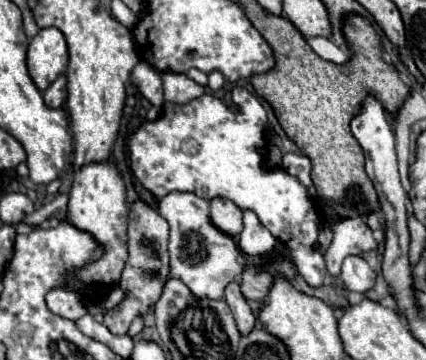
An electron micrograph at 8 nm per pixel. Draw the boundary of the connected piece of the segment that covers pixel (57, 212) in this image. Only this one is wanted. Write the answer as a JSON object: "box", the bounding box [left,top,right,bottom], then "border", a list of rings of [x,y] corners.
{"box":[25,194,67,224],"border":[[[57,194],[53,198],[53,202],[47,202],[43,204],[39,210],[35,210],[31,216],[25,218],[27,224],[39,224],[43,220],[49,220],[49,218],[57,218],[57,220],[65,220],[65,206],[67,206],[67,194]]]}

